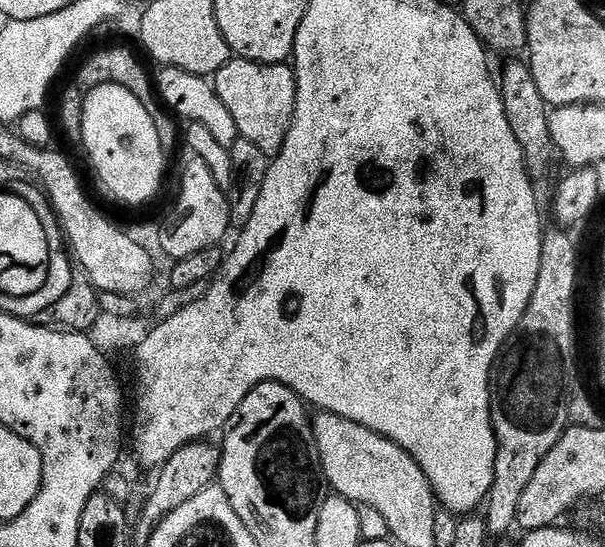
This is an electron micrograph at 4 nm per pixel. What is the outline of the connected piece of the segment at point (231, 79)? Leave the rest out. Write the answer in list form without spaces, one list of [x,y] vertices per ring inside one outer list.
[[[233,58],[214,77],[216,93],[238,126],[240,139],[254,142],[269,158],[280,151],[292,125],[296,109],[296,73],[287,63],[255,64],[253,60]]]

